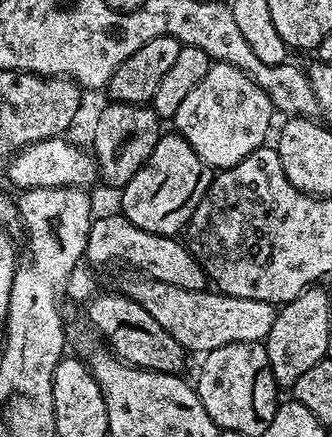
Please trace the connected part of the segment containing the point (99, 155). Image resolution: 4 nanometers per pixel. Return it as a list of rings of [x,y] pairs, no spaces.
[[[111,101],[98,114],[94,122],[94,161],[98,163],[98,177],[110,186],[121,188],[144,168],[148,156],[152,156],[152,148],[156,148],[159,138],[164,133],[163,123],[157,112],[149,105],[133,106],[127,102]]]

